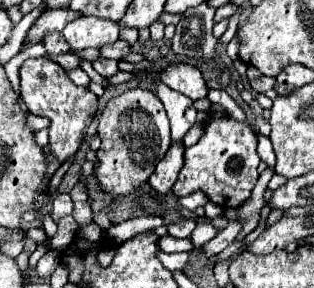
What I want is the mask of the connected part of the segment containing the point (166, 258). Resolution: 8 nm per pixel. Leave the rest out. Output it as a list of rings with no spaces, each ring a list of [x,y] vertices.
[[[194,248],[192,252],[180,252],[180,254],[160,252],[158,258],[160,258],[160,262],[162,262],[168,270],[172,270],[172,272],[174,272],[174,270],[180,270],[180,272],[184,272],[184,268],[186,268],[190,256],[192,256],[192,254],[200,254],[200,250],[202,250],[202,248]]]

